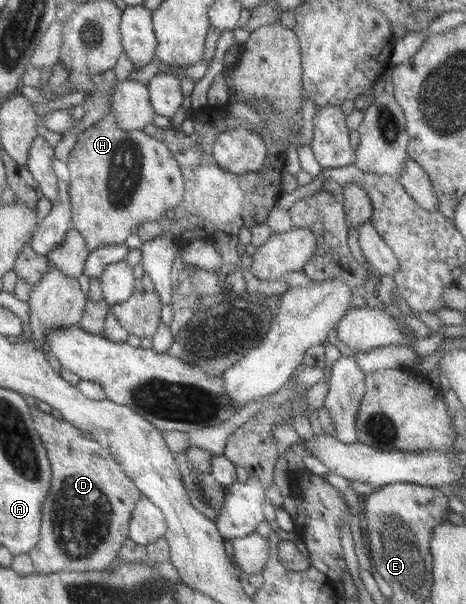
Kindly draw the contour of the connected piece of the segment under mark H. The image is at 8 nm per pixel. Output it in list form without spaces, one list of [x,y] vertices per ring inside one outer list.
[[[111,110],[92,126],[77,134],[77,142],[71,149],[68,167],[71,173],[69,196],[72,204],[74,229],[85,239],[89,252],[107,245],[125,245],[143,223],[163,219],[184,201],[185,181],[174,152],[161,140],[147,135],[144,130],[125,131],[117,123]]]

